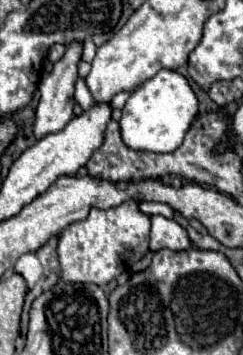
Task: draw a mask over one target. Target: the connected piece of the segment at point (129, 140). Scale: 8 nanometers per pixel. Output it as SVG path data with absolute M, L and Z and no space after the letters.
M162 69L152 79L144 81L128 97L120 119L122 141L126 143L126 147L134 151L172 153L182 145L184 135L192 125L196 113L198 113L198 101L188 81L176 71Z

